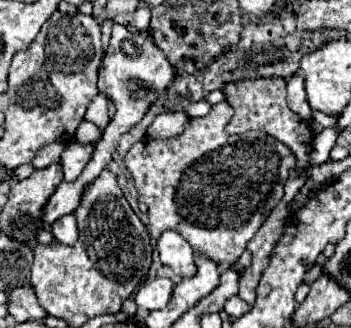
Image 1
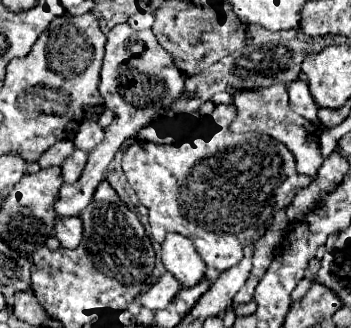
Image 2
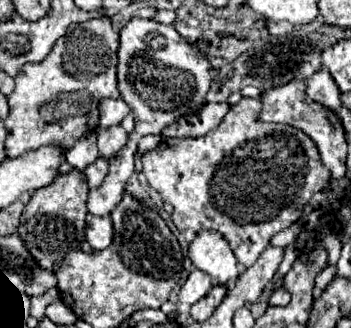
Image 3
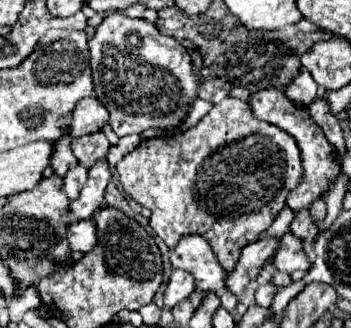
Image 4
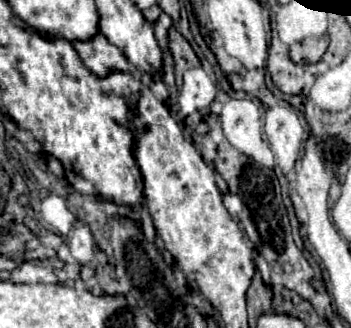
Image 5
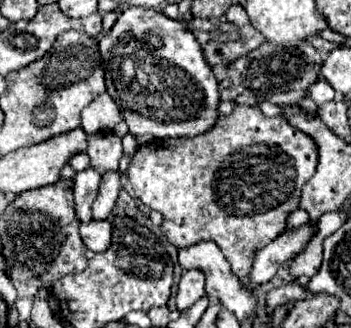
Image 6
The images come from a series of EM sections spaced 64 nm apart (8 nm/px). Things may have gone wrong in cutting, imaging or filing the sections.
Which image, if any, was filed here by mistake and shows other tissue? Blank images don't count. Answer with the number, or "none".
5

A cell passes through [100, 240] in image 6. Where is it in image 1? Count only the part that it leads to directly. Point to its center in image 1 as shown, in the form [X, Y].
[65, 230]

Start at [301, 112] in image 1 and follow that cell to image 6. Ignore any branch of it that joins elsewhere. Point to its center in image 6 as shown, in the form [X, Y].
[321, 93]

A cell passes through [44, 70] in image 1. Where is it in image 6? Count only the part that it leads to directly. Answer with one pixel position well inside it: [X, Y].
[45, 100]

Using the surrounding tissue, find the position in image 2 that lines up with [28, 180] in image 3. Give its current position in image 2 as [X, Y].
[5, 179]

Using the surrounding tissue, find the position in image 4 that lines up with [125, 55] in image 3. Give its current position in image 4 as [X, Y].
[101, 56]

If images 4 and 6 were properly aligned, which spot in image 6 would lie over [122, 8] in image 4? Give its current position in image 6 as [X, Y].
[139, 7]

